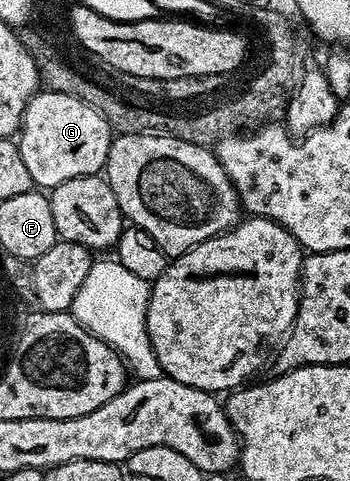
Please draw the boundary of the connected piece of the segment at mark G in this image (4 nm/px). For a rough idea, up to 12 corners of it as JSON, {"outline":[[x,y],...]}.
{"outline":[[33,95],[18,132],[40,189],[108,166],[112,126],[78,97]]}

